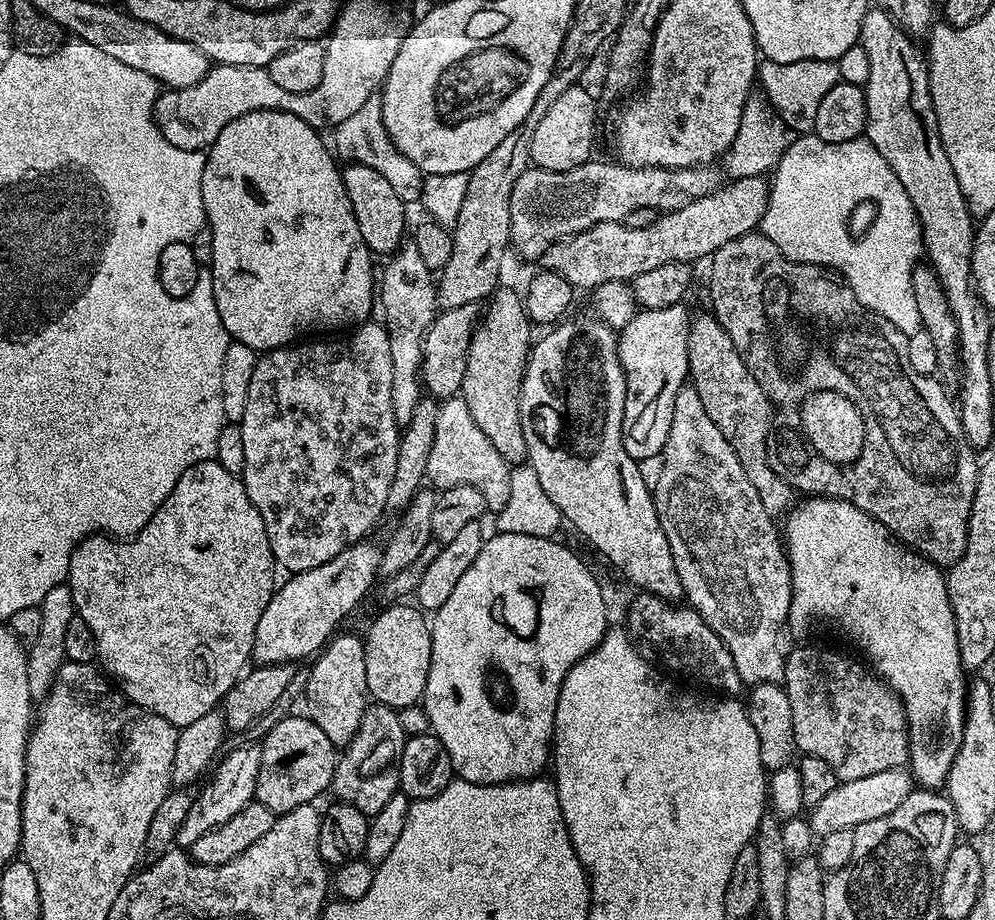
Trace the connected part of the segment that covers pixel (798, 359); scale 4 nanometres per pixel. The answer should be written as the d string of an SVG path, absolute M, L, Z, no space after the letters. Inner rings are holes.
M759 230L748 232L744 236L734 238L730 242L726 242L726 246L722 246L718 251L712 253L710 257L710 272L756 272L756 294L758 294L758 300L760 300L762 322L760 322L758 330L750 330L750 332L754 332L754 338L752 338L752 342L748 344L748 348L742 350L740 357L742 358L742 362L746 362L747 367L754 366L754 360L756 360L756 362L760 360L760 364L762 364L764 368L768 366L766 372L760 372L760 374L764 374L764 376L758 374L758 370L764 370L764 368L760 368L760 366L758 366L756 370L754 370L754 368L748 369L750 370L750 374L754 374L754 378L758 378L758 386L762 386L762 390L773 405L784 400L786 406L790 406L790 408L786 410L786 418L773 417L773 430L769 431L768 434L768 460L774 460L774 467L772 467L774 474L778 474L778 478L785 480L797 493L804 494L804 472L792 472L792 470L798 470L798 468L802 470L802 468L804 468L804 446L800 446L802 450L798 450L798 438L804 436L804 330L806 330L804 324L808 322L808 330L816 330L816 334L820 334L824 340L834 340L832 346L834 346L836 356L838 356L842 362L846 362L846 366L854 372L852 378L846 378L846 390L844 390L844 396L842 396L842 400L846 400L846 402L850 404L850 411L852 411L852 414L842 414L842 418L846 422L853 420L860 423L860 441L856 444L856 448L860 452L854 453L853 456L851 453L851 455L844 460L831 460L830 456L826 456L824 452L820 452L820 464L822 464L822 466L820 466L820 470L822 470L820 474L824 474L824 470L826 470L826 466L828 466L828 472L834 472L834 478L832 478L832 486L830 486L828 480L826 480L826 486L814 486L812 494L815 496L833 496L836 500L845 500L854 506L862 508L866 514L870 514L878 522L882 522L882 526L886 526L889 533L891 533L899 543L907 546L909 549L915 550L919 555L923 556L925 560L937 566L951 566L958 563L966 550L968 519L970 518L970 510L972 509L974 494L976 493L978 456L972 445L968 443L967 438L964 437L964 431L960 425L960 414L957 405L954 403L953 397L952 400L948 397L948 392L939 384L939 379L917 374L910 366L910 354L906 354L908 337L905 336L904 332L898 330L898 328L892 329L888 327L888 324L880 324L880 322L878 322L878 332L876 332L874 328L870 328L864 320L860 320L862 316L858 316L858 314L854 312L854 308L852 308L852 304L850 304L850 302L852 302L852 294L840 287L840 284L833 283L833 280L828 279L828 276L821 275L821 265L798 264L795 260L787 260L787 258L780 253L778 248L774 246L774 242L770 242L770 238L766 238L764 233ZM834 320L836 320L836 322L840 320L840 326L844 326L840 332L838 332L838 328L836 328L836 332L834 332L834 328L832 328L832 322L834 322ZM898 466L908 466L906 476L908 476L908 474L912 474L912 476L908 476L908 480L904 480L904 482L898 482L900 492L890 492L888 496L886 496L886 494L884 494L884 496L878 496L878 500L872 502L872 482L886 482L886 480L890 480L890 478L892 478L890 472L896 472Z

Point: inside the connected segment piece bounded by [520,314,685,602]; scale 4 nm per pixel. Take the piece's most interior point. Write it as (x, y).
(572, 399)

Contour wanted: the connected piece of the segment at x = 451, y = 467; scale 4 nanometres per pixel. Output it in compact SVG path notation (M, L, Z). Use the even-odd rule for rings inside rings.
M449 396L443 403L439 405L438 422L434 426L434 446L430 446L427 483L436 490L474 486L474 490L480 491L482 498L486 498L488 512L500 513L509 501L510 465L502 458L502 454L498 454L498 450L494 450L490 438L482 434L463 396Z

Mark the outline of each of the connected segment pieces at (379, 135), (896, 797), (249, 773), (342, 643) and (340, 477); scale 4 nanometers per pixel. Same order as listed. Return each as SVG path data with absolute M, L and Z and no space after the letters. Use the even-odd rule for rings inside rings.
M376 93L367 98L365 105L350 114L349 118L335 125L334 142L332 141L335 153L349 163L356 163L374 169L380 176L386 178L394 192L398 193L401 200L406 204L419 201L421 191L424 188L424 173L421 169L410 162L405 156L397 151L389 132L382 122L382 100L380 93ZM336 146L336 148L335 148Z
M907 767L884 770L882 774L870 774L870 778L842 780L837 783L834 790L830 790L830 794L826 794L826 798L822 798L822 802L811 805L812 816L807 817L808 825L817 837L834 834L834 830L846 830L847 828L855 830L862 822L868 822L874 818L884 818L886 814L890 814L890 810L902 806L902 802L906 802L906 798L912 791L914 791L914 781L911 771Z
M259 747L236 748L224 761L221 759L215 767L212 781L196 794L190 810L186 816L186 822L182 824L176 835L175 847L180 850L191 849L192 844L198 842L198 838L207 836L216 831L238 810L242 810L246 805L253 803L256 798L256 783L258 782L258 770L260 769Z
M333 635L326 647L315 659L316 665L308 672L307 715L316 723L318 730L330 738L337 750L348 747L360 730L360 723L370 707L366 686L366 658L364 640L356 636Z
M364 322L355 329L353 336L348 336L345 340L320 340L317 344L300 344L304 342L296 342L291 346L271 349L259 357L254 366L254 375L250 378L250 394L246 398L246 414L242 414L239 420L240 429L242 430L242 446L246 449L246 462L242 479L246 486L246 494L250 494L250 502L254 502L254 506L258 510L258 514L262 514L262 522L266 526L266 534L268 541L272 547L272 559L281 569L285 568L285 573L295 574L305 572L306 570L314 570L314 566L322 566L326 562L330 562L330 558L334 558L346 547L346 539L344 540L344 527L348 524L348 516L372 516L376 512L376 424L396 424L394 418L394 406L392 405L391 390L394 382L394 374L390 374L390 342L388 341L388 331L385 330L383 323Z

